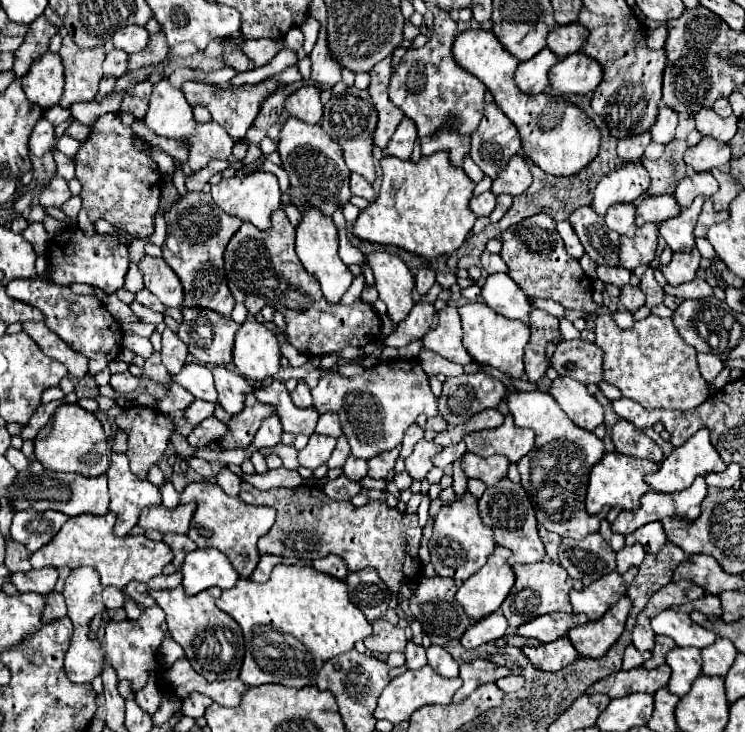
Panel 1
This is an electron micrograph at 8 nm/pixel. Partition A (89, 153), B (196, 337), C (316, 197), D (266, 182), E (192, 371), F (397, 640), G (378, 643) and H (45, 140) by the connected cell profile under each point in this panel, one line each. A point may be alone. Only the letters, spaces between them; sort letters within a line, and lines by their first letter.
A
B
C
D
E
F G
H

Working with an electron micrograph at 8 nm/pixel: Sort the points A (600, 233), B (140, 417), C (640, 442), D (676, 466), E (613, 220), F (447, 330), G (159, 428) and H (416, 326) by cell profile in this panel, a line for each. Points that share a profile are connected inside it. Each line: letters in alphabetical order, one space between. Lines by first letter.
A
B G
C
D
E
F
H

